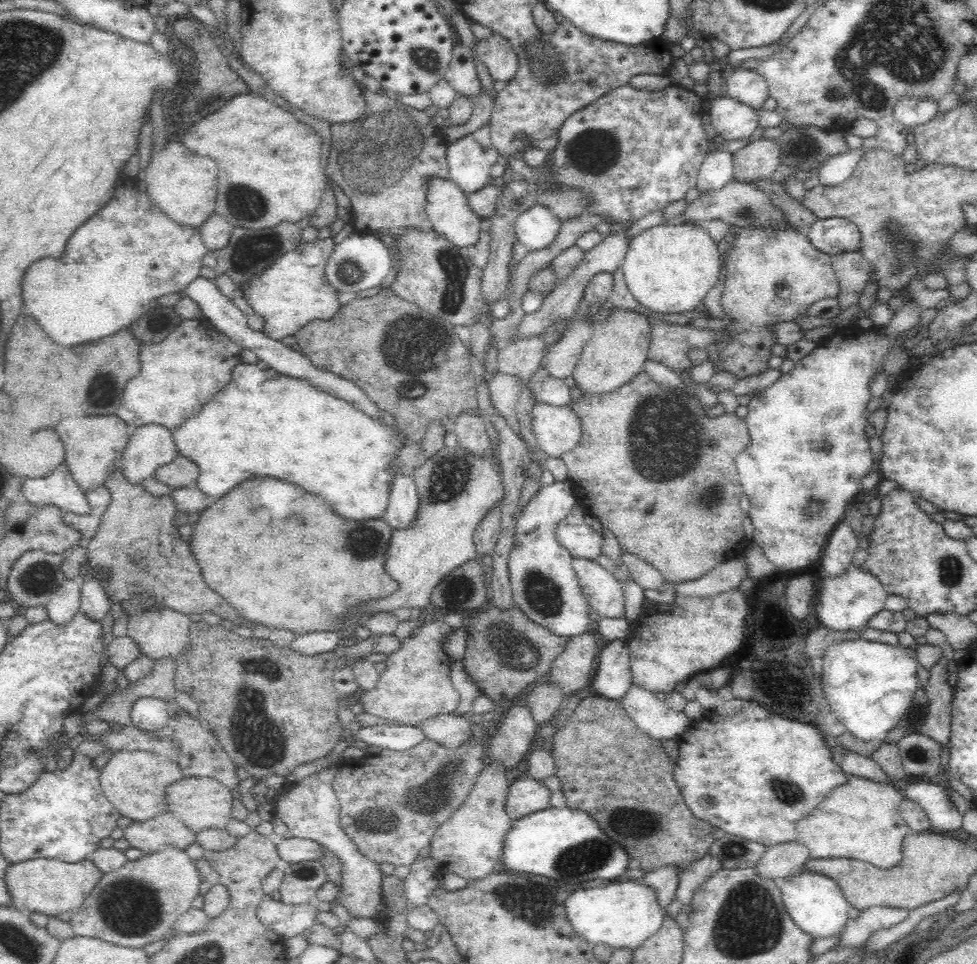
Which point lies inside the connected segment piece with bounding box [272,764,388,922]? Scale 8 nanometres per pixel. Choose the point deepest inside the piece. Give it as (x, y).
(310, 808)

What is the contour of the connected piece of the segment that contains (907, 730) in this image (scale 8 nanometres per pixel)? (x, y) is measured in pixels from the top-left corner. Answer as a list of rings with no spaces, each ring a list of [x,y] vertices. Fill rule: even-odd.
[[[919,684],[913,704],[909,706],[905,716],[892,730],[889,730],[882,738],[885,742],[897,743],[902,736],[919,732],[919,728],[924,724],[928,714],[928,697],[926,697],[926,688]]]

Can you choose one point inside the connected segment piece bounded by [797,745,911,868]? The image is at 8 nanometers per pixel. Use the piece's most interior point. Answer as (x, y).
(861, 820)

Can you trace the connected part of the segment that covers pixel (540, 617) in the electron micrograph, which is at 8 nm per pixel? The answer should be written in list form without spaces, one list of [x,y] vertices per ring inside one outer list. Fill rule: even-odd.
[[[554,481],[547,486],[541,484],[539,491],[524,506],[516,519],[514,546],[510,549],[510,558],[508,558],[508,577],[510,577],[513,602],[518,604],[520,611],[528,620],[565,639],[588,633],[591,624],[588,615],[592,612],[586,597],[583,596],[578,576],[572,565],[574,558],[556,539],[557,524],[570,514],[576,504],[578,504],[577,496],[570,481]]]

